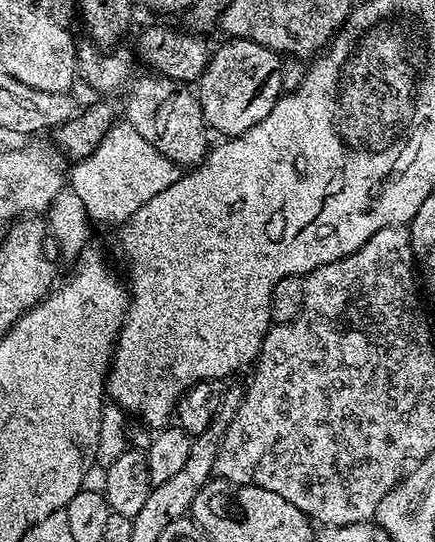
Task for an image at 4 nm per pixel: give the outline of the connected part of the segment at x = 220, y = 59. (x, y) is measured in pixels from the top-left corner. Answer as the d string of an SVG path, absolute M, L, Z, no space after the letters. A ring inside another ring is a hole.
M232 38L212 51L207 68L199 79L201 111L206 127L218 130L221 136L236 136L247 132L271 108L283 91L280 84L282 55L250 39ZM201 86L201 90L200 90Z

